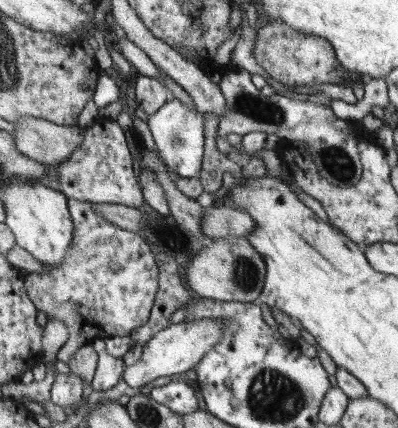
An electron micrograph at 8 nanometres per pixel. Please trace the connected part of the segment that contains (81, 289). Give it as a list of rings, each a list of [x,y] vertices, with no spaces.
[[[71,199],[71,201],[67,201],[67,203],[69,203],[69,215],[73,217],[75,231],[73,231],[73,245],[67,249],[63,263],[61,263],[61,265],[47,265],[47,263],[43,263],[43,267],[45,267],[45,271],[47,271],[49,275],[43,275],[43,273],[39,273],[39,275],[37,275],[37,273],[27,273],[27,277],[25,277],[27,295],[29,295],[29,299],[35,303],[37,311],[45,313],[47,321],[61,321],[61,323],[65,323],[65,327],[67,327],[67,331],[69,331],[69,339],[67,339],[67,343],[65,343],[65,345],[57,351],[57,355],[55,355],[55,359],[61,361],[61,363],[69,363],[69,361],[73,359],[73,355],[77,353],[77,349],[83,347],[85,343],[91,343],[93,339],[129,337],[131,331],[135,331],[137,327],[141,327],[141,323],[147,323],[147,317],[153,315],[153,307],[155,307],[155,305],[153,305],[153,299],[157,299],[157,289],[159,289],[159,267],[157,267],[157,261],[153,261],[153,253],[149,251],[147,243],[143,243],[143,239],[141,239],[139,235],[129,233],[129,231],[125,231],[125,229],[119,229],[117,225],[113,225],[111,221],[107,221],[103,215],[99,215],[99,213],[93,209],[93,203],[89,203],[89,201],[77,201],[77,199]]]

